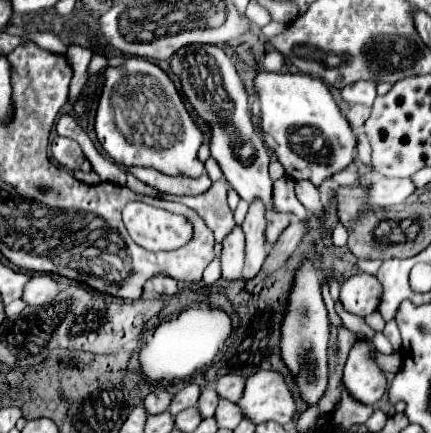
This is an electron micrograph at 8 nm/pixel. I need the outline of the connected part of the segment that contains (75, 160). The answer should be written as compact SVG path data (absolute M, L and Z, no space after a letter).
M55 136L51 152L53 152L53 158L59 162L59 166L67 170L89 170L89 160L85 158L77 142L73 142L71 138Z

